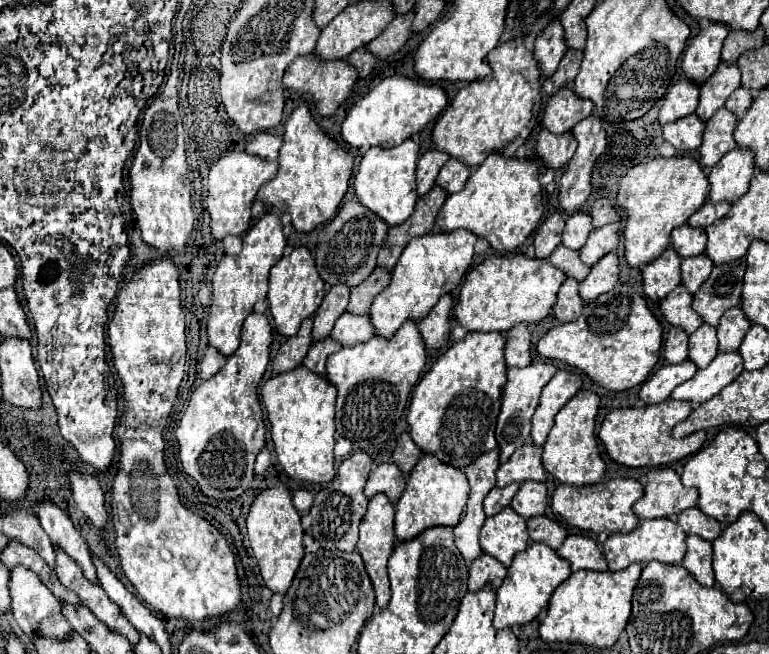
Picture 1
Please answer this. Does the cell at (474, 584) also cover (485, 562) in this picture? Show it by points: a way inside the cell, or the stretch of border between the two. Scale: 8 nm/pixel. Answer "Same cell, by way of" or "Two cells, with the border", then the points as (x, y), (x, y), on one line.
Same cell, by way of (475, 570)

